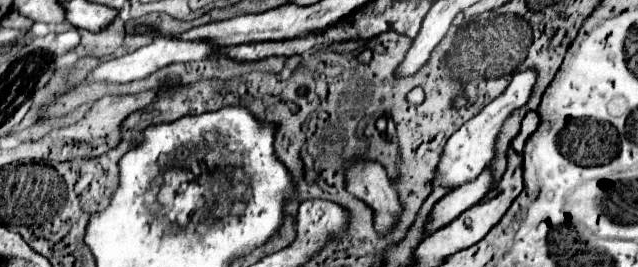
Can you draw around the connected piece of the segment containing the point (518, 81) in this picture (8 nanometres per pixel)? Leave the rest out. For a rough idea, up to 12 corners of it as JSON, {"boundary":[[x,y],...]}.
{"boundary":[[537,69],[507,89],[455,131],[435,187],[459,187],[495,157],[501,125],[521,109]]}

